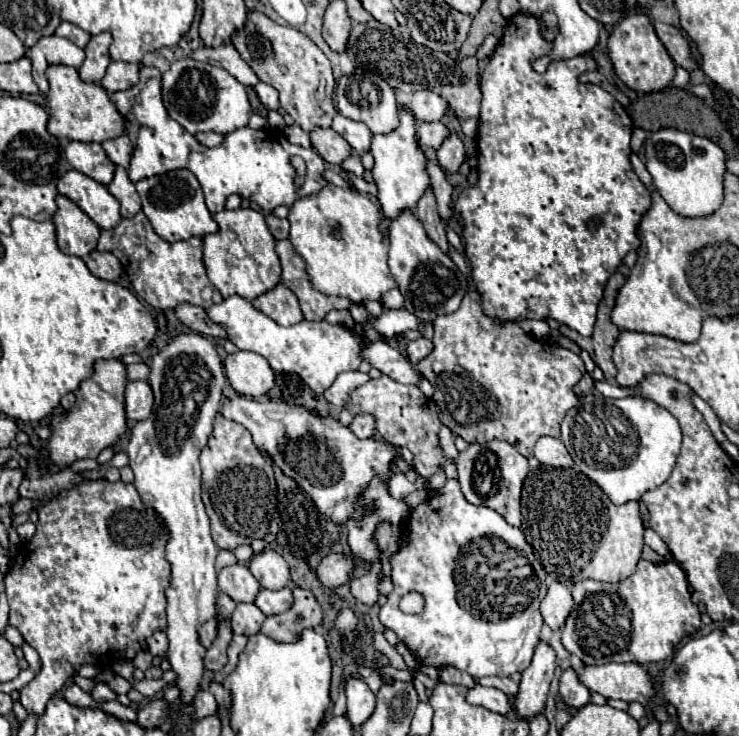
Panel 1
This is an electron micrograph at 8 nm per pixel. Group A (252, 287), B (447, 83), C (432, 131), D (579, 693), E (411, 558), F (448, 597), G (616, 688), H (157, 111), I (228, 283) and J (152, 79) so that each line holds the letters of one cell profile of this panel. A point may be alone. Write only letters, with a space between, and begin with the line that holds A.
A I
B
C
D
E F
G
H J

